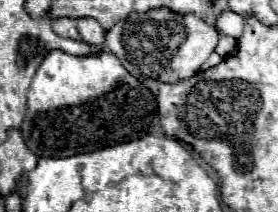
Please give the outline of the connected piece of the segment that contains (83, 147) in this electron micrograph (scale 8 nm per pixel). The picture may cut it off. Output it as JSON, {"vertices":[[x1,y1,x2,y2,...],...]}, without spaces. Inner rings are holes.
{"vertices":[[52,50,40,64,32,86,28,90,26,100,26,118,22,122,22,136,26,146,36,154,42,156,54,156,54,158,66,158,74,154,94,152,106,146,116,146,122,142,140,140,148,134,160,132,160,116,154,94,142,86,112,52,102,52,98,56,70,56,62,50]]}

